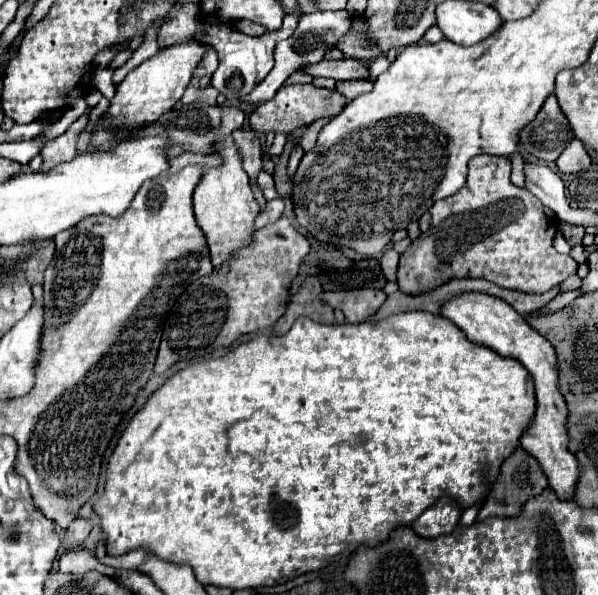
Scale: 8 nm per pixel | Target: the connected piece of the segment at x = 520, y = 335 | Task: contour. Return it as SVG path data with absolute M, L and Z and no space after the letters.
M463 294L455 296L449 302L443 304L441 316L451 318L453 324L457 324L465 336L485 348L491 348L499 356L515 358L519 360L527 372L533 378L535 384L535 396L537 396L537 408L533 414L531 424L521 436L521 446L531 452L543 464L543 472L547 472L549 486L555 490L559 498L573 498L571 488L575 488L575 476L577 476L577 460L567 450L567 430L563 428L563 420L567 416L567 406L563 404L563 396L559 396L557 388L557 372L555 372L555 350L551 344L535 332L521 314L517 314L505 300L493 298L489 294Z

